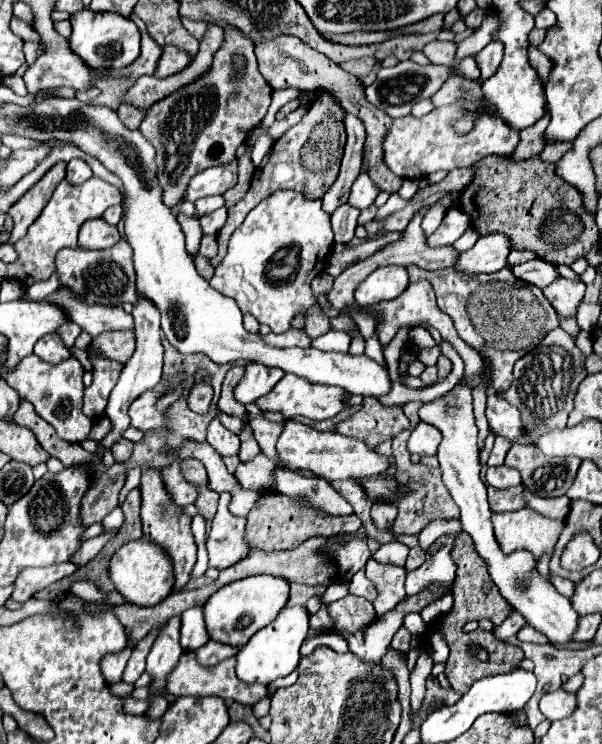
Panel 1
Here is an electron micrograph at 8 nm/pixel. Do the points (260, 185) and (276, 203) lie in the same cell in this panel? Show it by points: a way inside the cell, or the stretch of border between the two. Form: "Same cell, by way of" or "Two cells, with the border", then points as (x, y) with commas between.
Two cells, with the border (242, 224), (247, 214), (257, 204), (260, 204), (271, 194), (279, 190), (300, 192), (300, 195), (303, 195), (307, 200), (316, 200)

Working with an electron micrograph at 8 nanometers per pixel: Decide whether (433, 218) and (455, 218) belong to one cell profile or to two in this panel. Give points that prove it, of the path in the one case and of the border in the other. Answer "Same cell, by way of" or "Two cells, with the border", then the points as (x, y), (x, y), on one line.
Two cells, with the border (427, 238), (439, 228), (448, 209)

